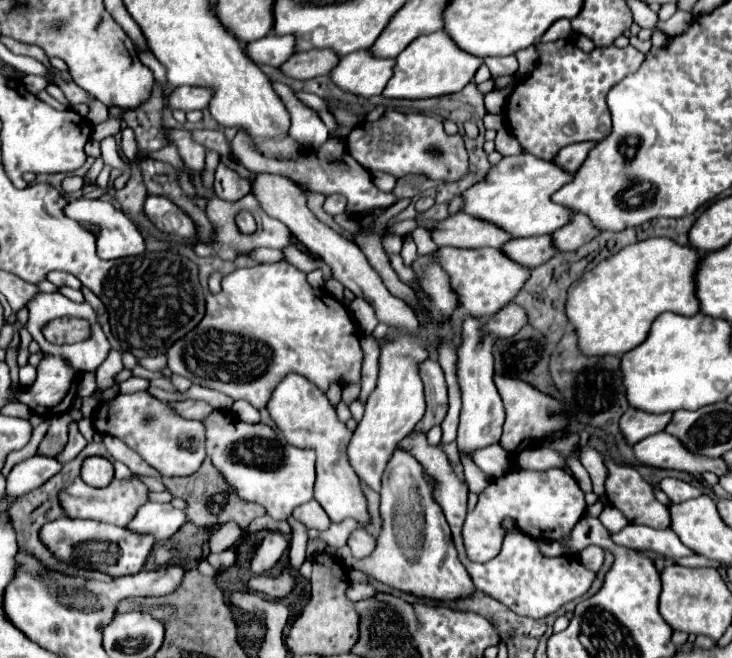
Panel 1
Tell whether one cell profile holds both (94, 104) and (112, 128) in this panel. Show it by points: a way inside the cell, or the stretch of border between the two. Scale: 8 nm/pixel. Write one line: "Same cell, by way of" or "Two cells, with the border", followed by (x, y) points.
Two cells, with the border (94, 127), (102, 124), (102, 122), (106, 122), (106, 120), (108, 120), (109, 115)

